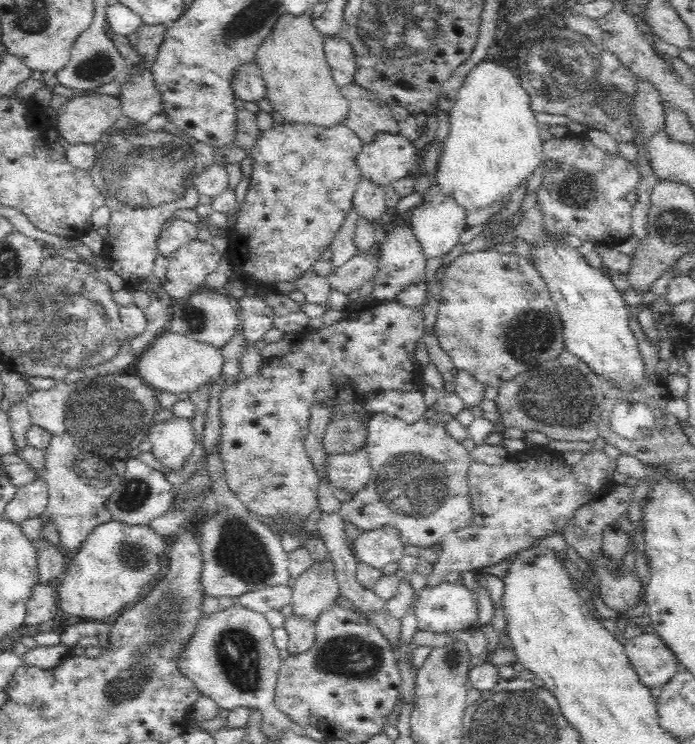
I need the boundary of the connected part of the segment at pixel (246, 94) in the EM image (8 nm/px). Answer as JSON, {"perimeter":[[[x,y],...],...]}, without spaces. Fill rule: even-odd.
{"perimeter":[[[255,61],[242,62],[234,68],[230,86],[236,97],[244,101],[256,101],[265,97],[266,87]]]}

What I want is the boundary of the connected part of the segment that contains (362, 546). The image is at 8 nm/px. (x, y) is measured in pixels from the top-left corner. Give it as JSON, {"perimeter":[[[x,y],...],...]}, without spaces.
{"perimeter":[[[393,526],[361,530],[351,547],[356,558],[368,566],[382,569],[389,562],[398,562],[406,553],[401,532]]]}

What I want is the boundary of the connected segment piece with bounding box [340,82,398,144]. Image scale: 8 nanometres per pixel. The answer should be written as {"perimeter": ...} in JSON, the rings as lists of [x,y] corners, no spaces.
{"perimeter":[[[355,82],[346,84],[346,86],[340,86],[340,92],[349,102],[349,110],[346,118],[344,118],[344,123],[348,128],[355,130],[365,144],[371,143],[378,132],[391,132],[392,134],[398,132],[397,120],[392,116],[390,106],[382,102],[375,92]]]}

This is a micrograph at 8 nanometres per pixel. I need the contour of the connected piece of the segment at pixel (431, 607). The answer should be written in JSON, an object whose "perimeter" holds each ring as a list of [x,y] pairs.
{"perimeter":[[[445,580],[436,584],[426,584],[417,594],[418,598],[413,600],[412,612],[414,612],[414,617],[416,617],[418,629],[442,633],[448,630],[454,631],[477,627],[478,611],[476,595],[467,589],[466,586],[460,583],[452,584]]]}

